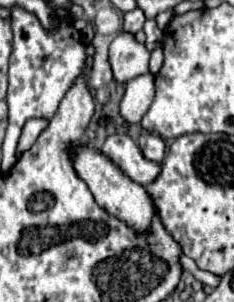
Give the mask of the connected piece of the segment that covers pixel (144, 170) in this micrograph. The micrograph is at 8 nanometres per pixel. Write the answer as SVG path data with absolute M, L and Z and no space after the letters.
M111 134L107 136L105 144L101 146L101 152L131 180L135 180L141 186L147 186L153 182L161 170L157 162L151 162L143 158L139 146L127 136L127 134Z

